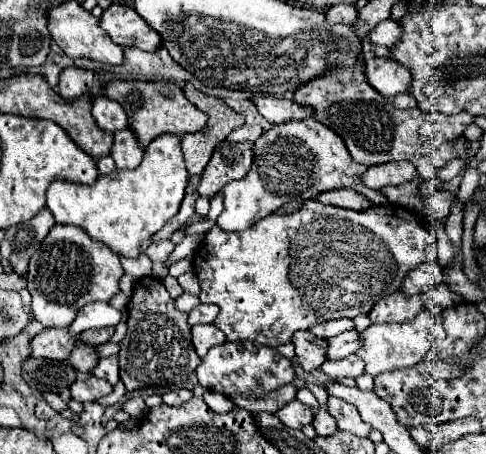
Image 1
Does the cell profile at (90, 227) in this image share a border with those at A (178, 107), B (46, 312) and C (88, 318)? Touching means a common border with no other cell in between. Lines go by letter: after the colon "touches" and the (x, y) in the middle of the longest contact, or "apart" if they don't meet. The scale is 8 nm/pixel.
A: touches (160, 136)
B: touches (89, 237)
C: apart

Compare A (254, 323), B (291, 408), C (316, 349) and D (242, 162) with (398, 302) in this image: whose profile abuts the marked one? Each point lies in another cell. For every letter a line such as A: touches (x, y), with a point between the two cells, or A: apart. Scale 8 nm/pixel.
A: touches (381, 297)
B: apart
C: apart
D: apart

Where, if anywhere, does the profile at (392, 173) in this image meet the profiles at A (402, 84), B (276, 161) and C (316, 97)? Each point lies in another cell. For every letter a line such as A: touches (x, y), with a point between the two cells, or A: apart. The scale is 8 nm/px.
A: apart
B: touches (363, 174)
C: touches (395, 161)

